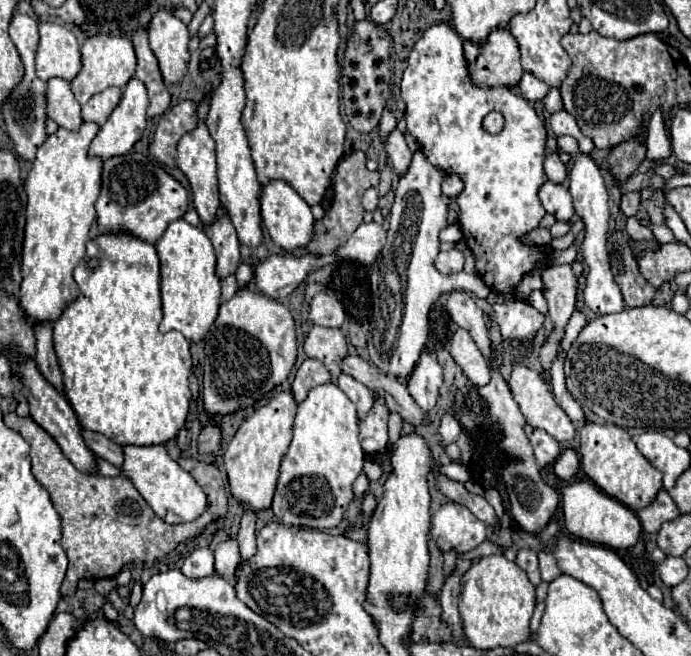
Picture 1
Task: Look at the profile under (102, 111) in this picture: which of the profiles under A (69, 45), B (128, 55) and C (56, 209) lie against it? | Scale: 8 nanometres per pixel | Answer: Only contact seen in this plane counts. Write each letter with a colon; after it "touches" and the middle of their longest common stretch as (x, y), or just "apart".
A: apart
B: touches (100, 91)
C: touches (92, 121)

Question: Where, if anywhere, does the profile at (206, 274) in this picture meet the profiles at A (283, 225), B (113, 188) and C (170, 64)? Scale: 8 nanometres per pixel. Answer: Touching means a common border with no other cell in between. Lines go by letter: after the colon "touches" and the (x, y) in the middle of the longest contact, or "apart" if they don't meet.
A: apart
B: touches (166, 229)
C: apart

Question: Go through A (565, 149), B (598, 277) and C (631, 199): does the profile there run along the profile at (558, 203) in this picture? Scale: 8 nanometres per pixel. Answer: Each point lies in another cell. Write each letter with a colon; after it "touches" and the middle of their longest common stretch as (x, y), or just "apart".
A: apart
B: touches (571, 200)
C: apart

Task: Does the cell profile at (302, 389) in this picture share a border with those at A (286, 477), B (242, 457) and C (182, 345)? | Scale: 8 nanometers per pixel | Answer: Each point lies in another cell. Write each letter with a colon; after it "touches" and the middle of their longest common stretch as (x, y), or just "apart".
A: touches (311, 388)
B: touches (294, 397)
C: apart

